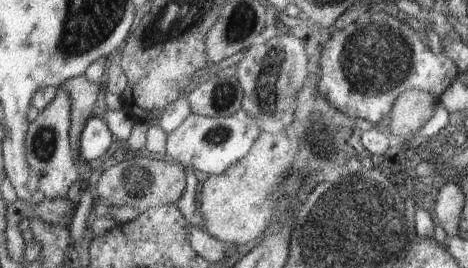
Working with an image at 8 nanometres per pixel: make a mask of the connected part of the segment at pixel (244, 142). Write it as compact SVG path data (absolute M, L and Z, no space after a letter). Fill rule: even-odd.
M244 109L228 118L210 118L192 112L169 134L168 153L186 168L208 172L210 175L222 175L251 153L262 133L261 121L252 118Z

